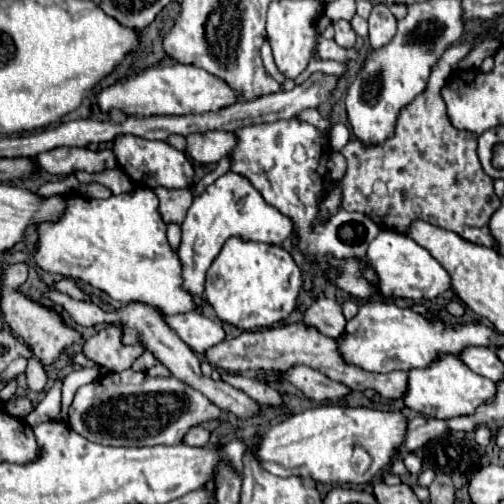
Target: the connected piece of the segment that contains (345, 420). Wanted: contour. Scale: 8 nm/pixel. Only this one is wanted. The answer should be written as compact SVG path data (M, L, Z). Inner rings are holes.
M325 404L303 410L271 426L257 446L257 458L261 466L275 476L295 474L323 484L363 484L381 474L381 470L385 470L399 454L407 432L407 422L409 420L401 410ZM353 444L361 444L373 458L371 468L363 476L359 476L349 464Z

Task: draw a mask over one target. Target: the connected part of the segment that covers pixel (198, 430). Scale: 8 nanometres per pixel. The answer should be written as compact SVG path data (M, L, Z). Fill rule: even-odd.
M201 426L189 428L183 438L183 444L187 444L187 446L205 446L207 442L209 442L209 430L205 430Z

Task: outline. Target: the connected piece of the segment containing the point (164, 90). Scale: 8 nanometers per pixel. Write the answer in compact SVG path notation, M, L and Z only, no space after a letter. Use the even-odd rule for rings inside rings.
M163 66L163 68L149 68L137 72L135 76L121 80L99 94L95 94L95 104L109 112L111 108L119 108L127 116L167 116L167 114L205 114L205 112L219 112L239 100L237 90L233 90L225 80L209 74L197 66Z

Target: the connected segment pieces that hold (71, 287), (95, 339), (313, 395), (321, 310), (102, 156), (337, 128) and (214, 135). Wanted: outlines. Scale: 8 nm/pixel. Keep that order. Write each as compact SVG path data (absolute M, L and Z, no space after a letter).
M61 280L61 282L57 282L55 286L57 286L57 290L65 292L65 294L77 298L77 300L87 300L87 294L85 294L83 290L79 290L79 288L77 288L73 282L69 282L69 280Z
M109 324L107 328L99 330L91 336L85 344L85 354L95 360L99 366L105 366L113 372L127 370L147 348L143 342L137 344L123 344L121 342L123 326Z
M293 366L281 374L287 382L291 382L297 390L301 390L307 398L315 402L341 400L349 392L349 388L343 388L343 384L329 380L319 370L307 366Z
M319 298L307 312L305 312L305 324L315 326L319 332L325 336L341 336L345 332L345 316L341 306L335 300L329 298Z
M53 148L37 156L37 164L55 176L69 176L79 170L83 172L103 172L107 168L119 168L117 158L111 150L91 150L91 148Z
M335 124L331 134L329 134L329 142L331 142L331 148L341 148L343 144L347 144L351 138L351 132L345 124Z
M203 132L195 136L187 136L187 152L193 160L201 164L219 162L223 156L227 156L237 144L235 132Z

